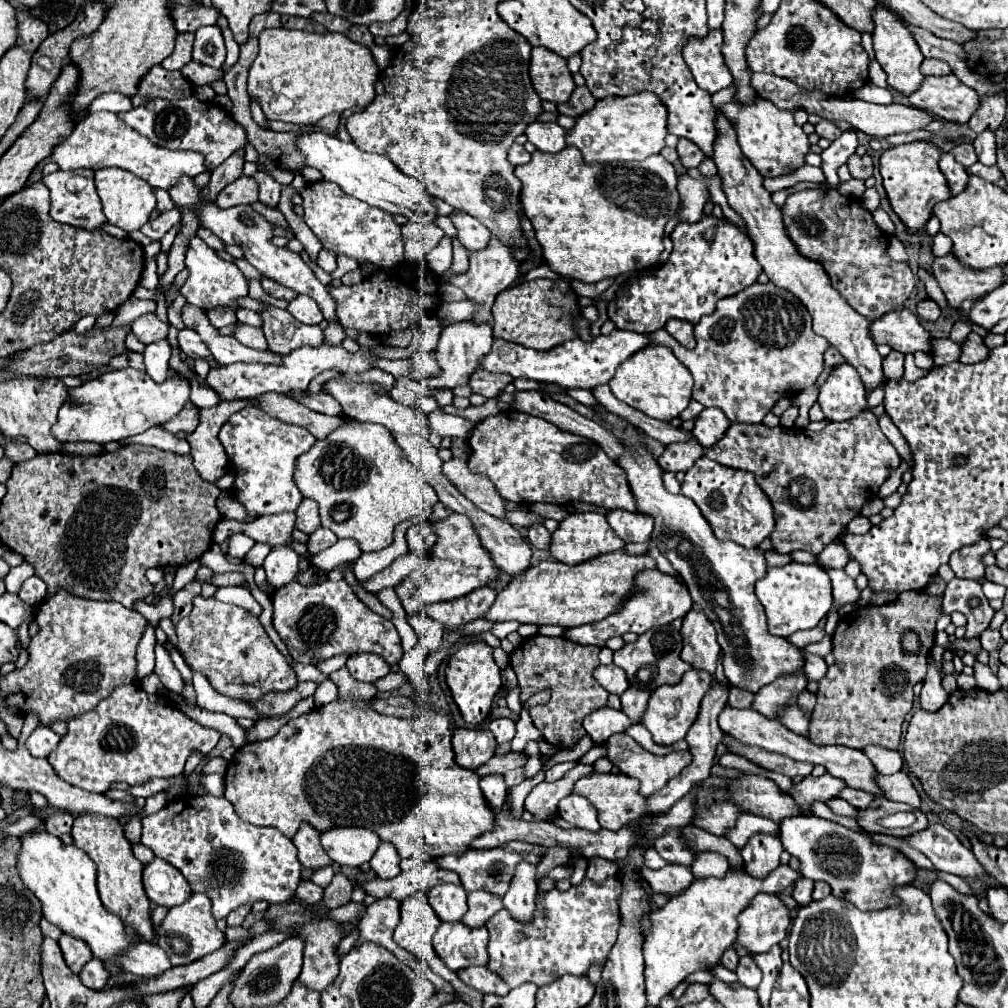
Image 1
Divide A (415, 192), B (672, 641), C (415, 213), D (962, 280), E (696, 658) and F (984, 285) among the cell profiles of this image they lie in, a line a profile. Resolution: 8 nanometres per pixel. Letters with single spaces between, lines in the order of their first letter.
A C
B
D F
E

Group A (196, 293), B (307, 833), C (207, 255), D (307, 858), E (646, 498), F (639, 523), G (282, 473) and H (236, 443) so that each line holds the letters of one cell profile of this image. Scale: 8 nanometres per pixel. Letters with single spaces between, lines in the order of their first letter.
A C
B D
E
F
G H

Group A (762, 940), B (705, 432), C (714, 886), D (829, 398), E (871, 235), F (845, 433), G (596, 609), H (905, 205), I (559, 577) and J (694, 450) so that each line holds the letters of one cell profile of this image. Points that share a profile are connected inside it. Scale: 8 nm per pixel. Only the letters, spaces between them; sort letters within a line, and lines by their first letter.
A
B
C
D
E
F
G I
H
J

